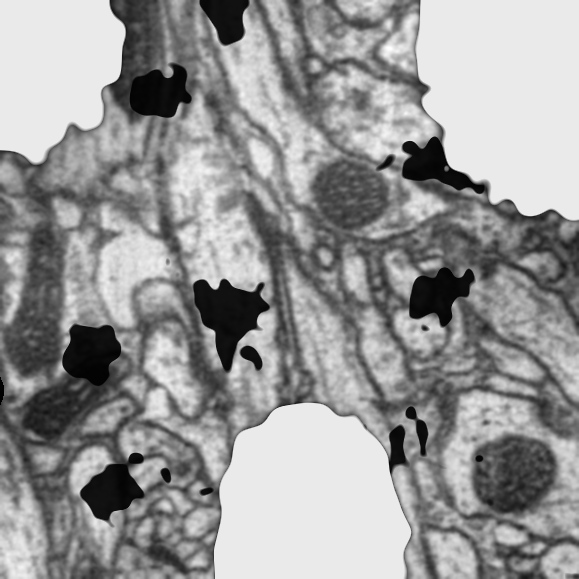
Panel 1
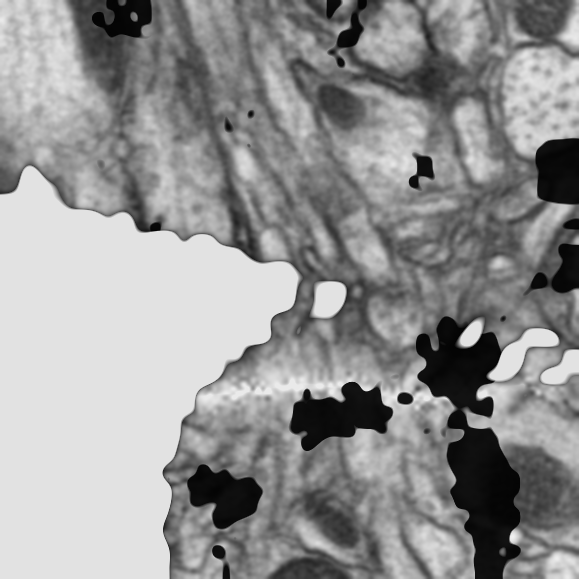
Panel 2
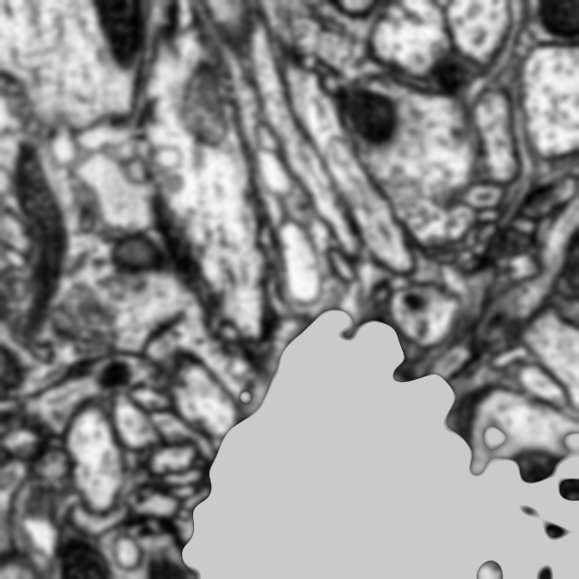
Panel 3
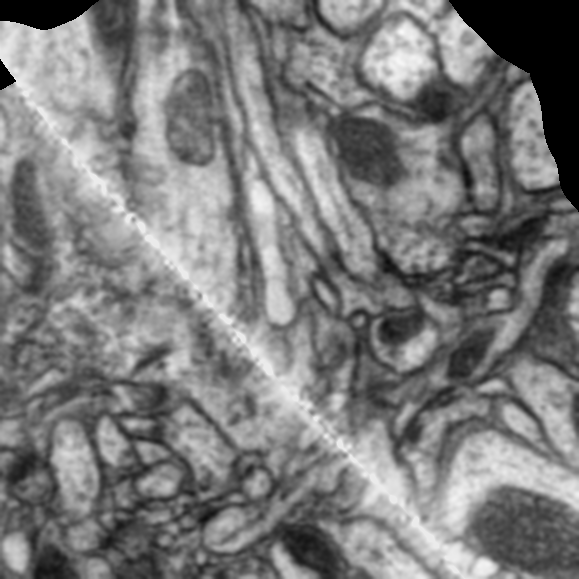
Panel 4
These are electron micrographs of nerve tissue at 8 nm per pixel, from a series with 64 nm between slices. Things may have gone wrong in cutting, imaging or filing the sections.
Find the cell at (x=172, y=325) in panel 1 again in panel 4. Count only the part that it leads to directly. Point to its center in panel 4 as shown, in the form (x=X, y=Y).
(x=211, y=458)

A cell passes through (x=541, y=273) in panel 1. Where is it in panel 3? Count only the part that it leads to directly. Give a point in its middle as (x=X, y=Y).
(x=522, y=267)

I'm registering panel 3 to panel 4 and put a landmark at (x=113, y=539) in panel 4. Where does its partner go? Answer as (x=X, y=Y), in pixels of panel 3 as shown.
(x=134, y=513)

